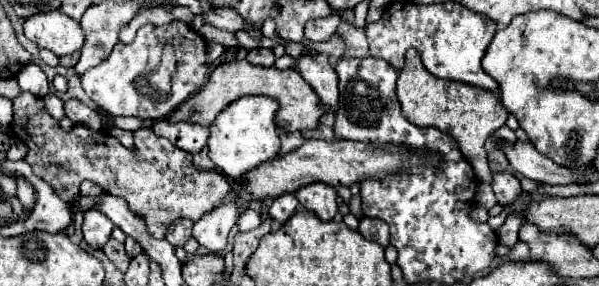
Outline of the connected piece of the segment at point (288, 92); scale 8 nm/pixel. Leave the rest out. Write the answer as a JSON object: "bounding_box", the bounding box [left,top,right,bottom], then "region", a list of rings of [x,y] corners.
{"bounding_box":[167,60,325,132],"region":[[[237,60],[237,62],[219,64],[211,72],[209,82],[197,94],[193,94],[189,100],[185,100],[167,118],[167,122],[173,122],[173,124],[175,122],[193,122],[193,124],[209,126],[209,124],[213,124],[213,120],[217,118],[217,114],[223,108],[227,108],[231,102],[235,102],[243,96],[249,96],[249,94],[263,94],[263,96],[271,96],[271,98],[279,100],[281,108],[275,116],[275,122],[277,122],[279,128],[283,128],[287,132],[315,130],[319,126],[319,118],[325,114],[325,106],[319,100],[317,92],[303,80],[303,76],[295,68],[277,70],[275,66],[263,68],[263,66],[253,66],[247,60]]]}

